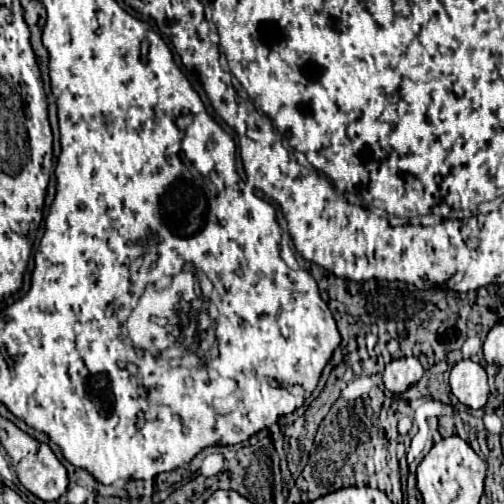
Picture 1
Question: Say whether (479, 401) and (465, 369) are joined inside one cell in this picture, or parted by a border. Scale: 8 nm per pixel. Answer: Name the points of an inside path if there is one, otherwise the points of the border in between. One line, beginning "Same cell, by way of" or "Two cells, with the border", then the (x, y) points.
Same cell, by way of (474, 385)

